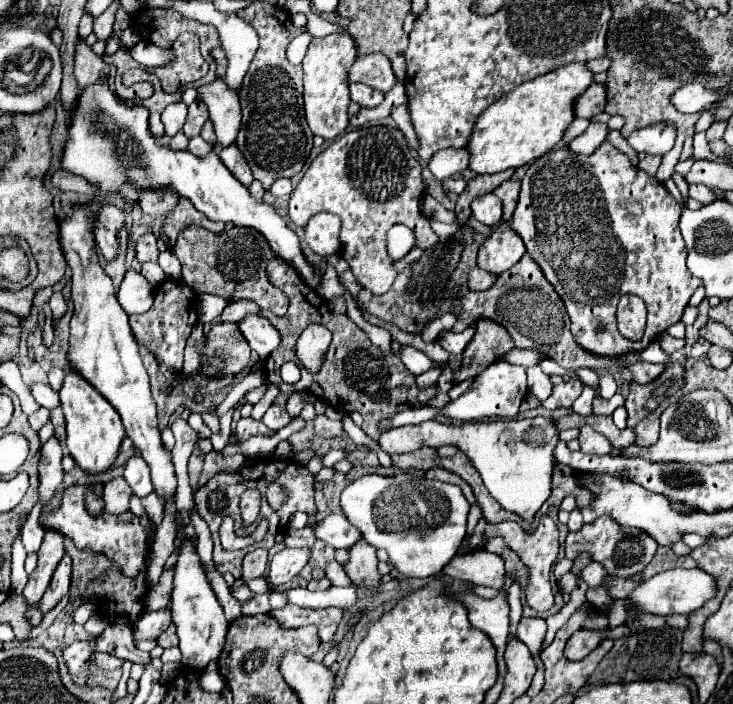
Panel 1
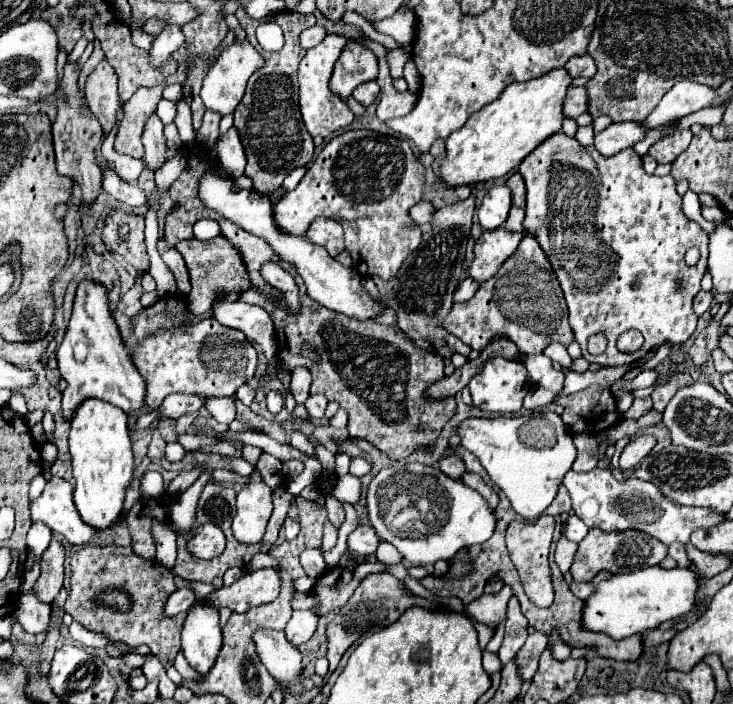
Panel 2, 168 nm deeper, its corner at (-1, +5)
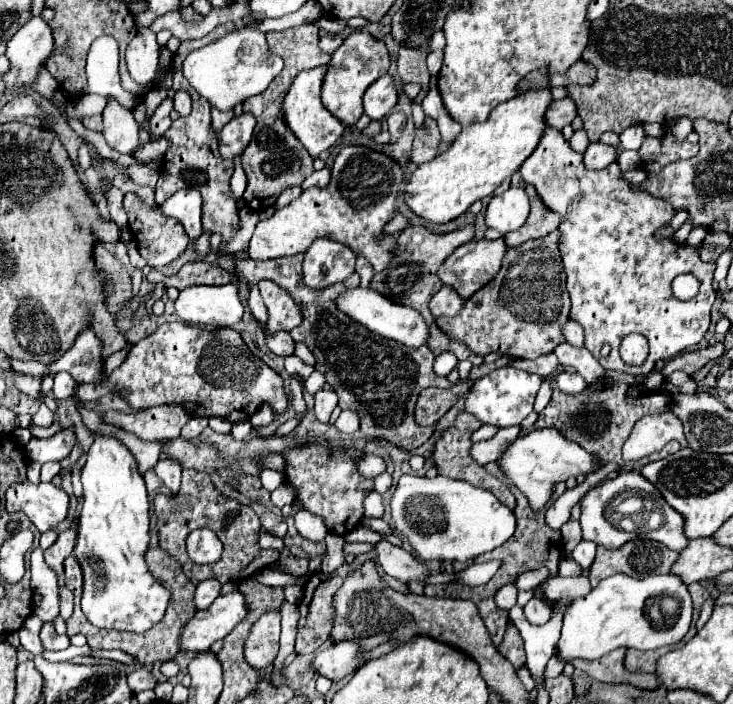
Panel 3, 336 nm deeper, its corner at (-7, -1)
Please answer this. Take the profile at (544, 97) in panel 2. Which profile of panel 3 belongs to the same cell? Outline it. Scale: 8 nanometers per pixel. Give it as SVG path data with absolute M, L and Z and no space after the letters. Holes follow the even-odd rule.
M549 87L541 91L527 91L495 107L485 123L463 127L447 151L423 165L417 165L405 187L407 207L417 217L443 225L457 219L475 201L493 195L501 181L513 175L537 147L543 129L547 127L543 115L549 103Z

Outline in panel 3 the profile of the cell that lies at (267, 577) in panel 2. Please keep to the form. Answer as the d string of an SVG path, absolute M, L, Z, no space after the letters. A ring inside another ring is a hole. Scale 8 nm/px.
M239 591L219 595L207 609L197 611L179 635L179 649L191 653L207 651L215 641L223 639L247 615L245 599Z

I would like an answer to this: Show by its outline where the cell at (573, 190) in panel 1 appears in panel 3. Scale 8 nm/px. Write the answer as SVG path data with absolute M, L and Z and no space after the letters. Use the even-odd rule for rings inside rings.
M547 127L543 139L539 141L539 147L535 147L535 155L531 155L527 163L523 163L519 173L525 183L531 183L537 189L543 203L547 203L547 207L559 213L563 219L563 223L559 225L559 231L561 231L559 251L567 271L567 291L571 297L569 317L583 325L585 347L593 353L595 359L599 359L599 363L605 369L615 369L631 375L647 375L659 359L669 361L679 353L683 353L687 347L693 347L703 339L711 321L709 319L711 305L717 297L711 287L715 263L703 263L699 259L701 247L691 249L687 245L675 243L673 239L655 241L653 237L655 229L669 223L675 215L673 207L667 201L651 197L647 191L631 191L631 185L621 179L621 171L617 163L611 163L601 171L585 169L583 155L573 151L571 145L563 139L563 133L551 127ZM679 273L691 273L701 283L699 293L689 301L675 299L671 291L671 283ZM629 333L641 333L647 337L650 350L647 365L631 367L621 359L619 354L621 341ZM605 343L611 347L612 354L609 354L609 357L601 357L600 350Z

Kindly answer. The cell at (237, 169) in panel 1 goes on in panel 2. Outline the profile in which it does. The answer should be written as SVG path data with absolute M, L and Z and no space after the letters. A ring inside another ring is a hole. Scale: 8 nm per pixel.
M231 127L229 133L217 143L217 151L219 163L227 169L227 173L231 177L241 177L245 171L245 153L235 127Z

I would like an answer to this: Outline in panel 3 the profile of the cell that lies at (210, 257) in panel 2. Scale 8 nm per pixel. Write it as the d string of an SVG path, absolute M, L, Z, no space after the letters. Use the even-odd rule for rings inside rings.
M209 261L187 263L173 277L166 277L158 270L152 269L147 275L147 279L154 284L164 283L167 287L177 287L179 291L183 291L191 285L225 285L225 283L229 283L229 275L219 265L209 263Z

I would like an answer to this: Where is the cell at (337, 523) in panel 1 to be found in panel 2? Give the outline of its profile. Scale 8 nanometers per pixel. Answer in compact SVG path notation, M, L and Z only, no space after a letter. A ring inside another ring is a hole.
M359 525L359 527L357 527L355 531L351 531L349 537L347 537L349 549L355 551L355 553L359 553L359 555L375 553L377 543L379 543L379 537L375 535L375 531L373 531L371 525Z

